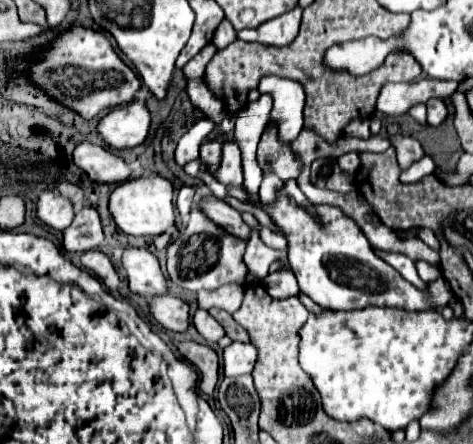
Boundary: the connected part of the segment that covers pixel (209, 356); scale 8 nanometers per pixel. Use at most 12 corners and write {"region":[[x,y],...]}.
{"region":[[180,342],[178,352],[198,368],[198,386],[212,394],[218,354],[210,346]]}

